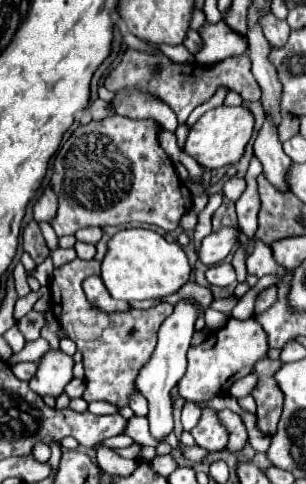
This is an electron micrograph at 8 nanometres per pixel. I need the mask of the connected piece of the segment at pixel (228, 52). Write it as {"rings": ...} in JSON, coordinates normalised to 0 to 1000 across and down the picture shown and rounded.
{"rings":[[[670,43],[670,52],[650,60],[650,72],[663,81],[663,97],[637,110],[637,126],[663,134],[690,134],[735,118],[768,118],[807,101],[807,85],[781,76],[781,68],[755,68],[729,43]]]}

